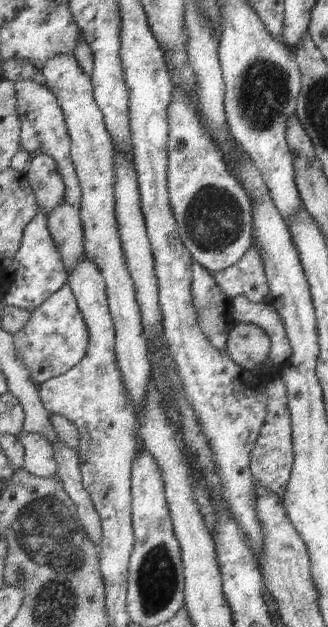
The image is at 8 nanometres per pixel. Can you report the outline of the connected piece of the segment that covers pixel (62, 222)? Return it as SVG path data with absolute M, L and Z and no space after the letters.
M65 200L46 215L51 235L62 253L68 272L71 273L86 254L86 233L80 209Z

